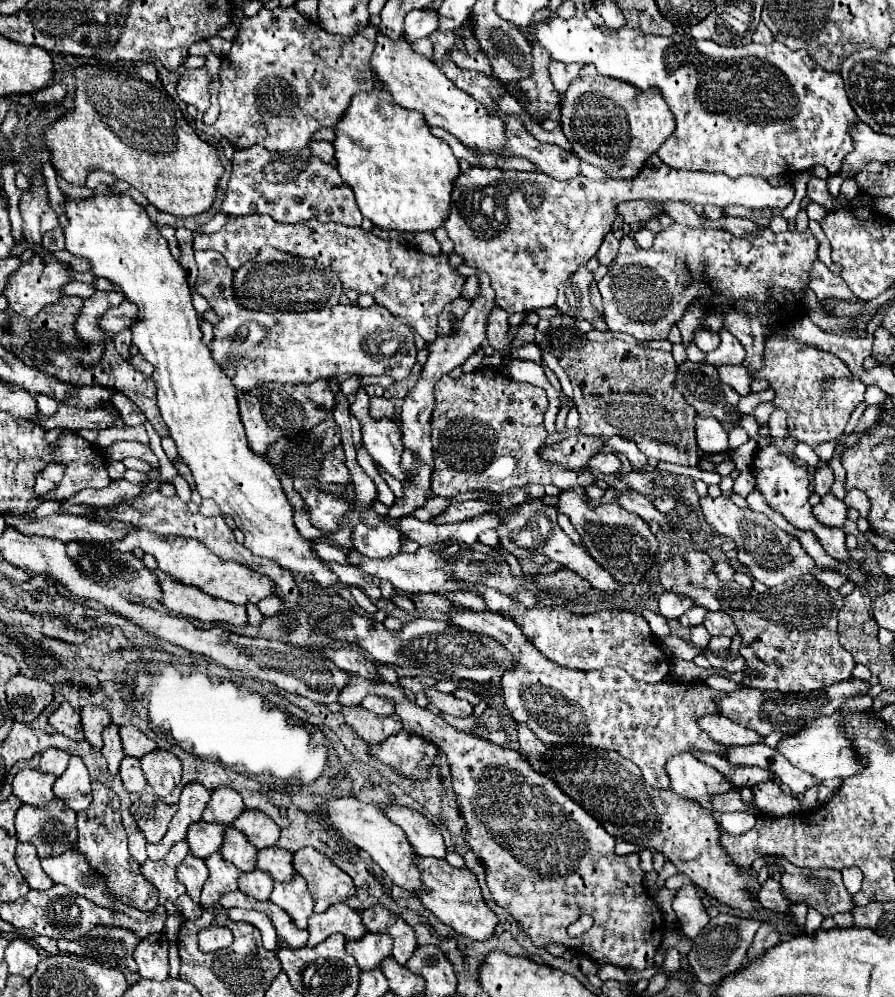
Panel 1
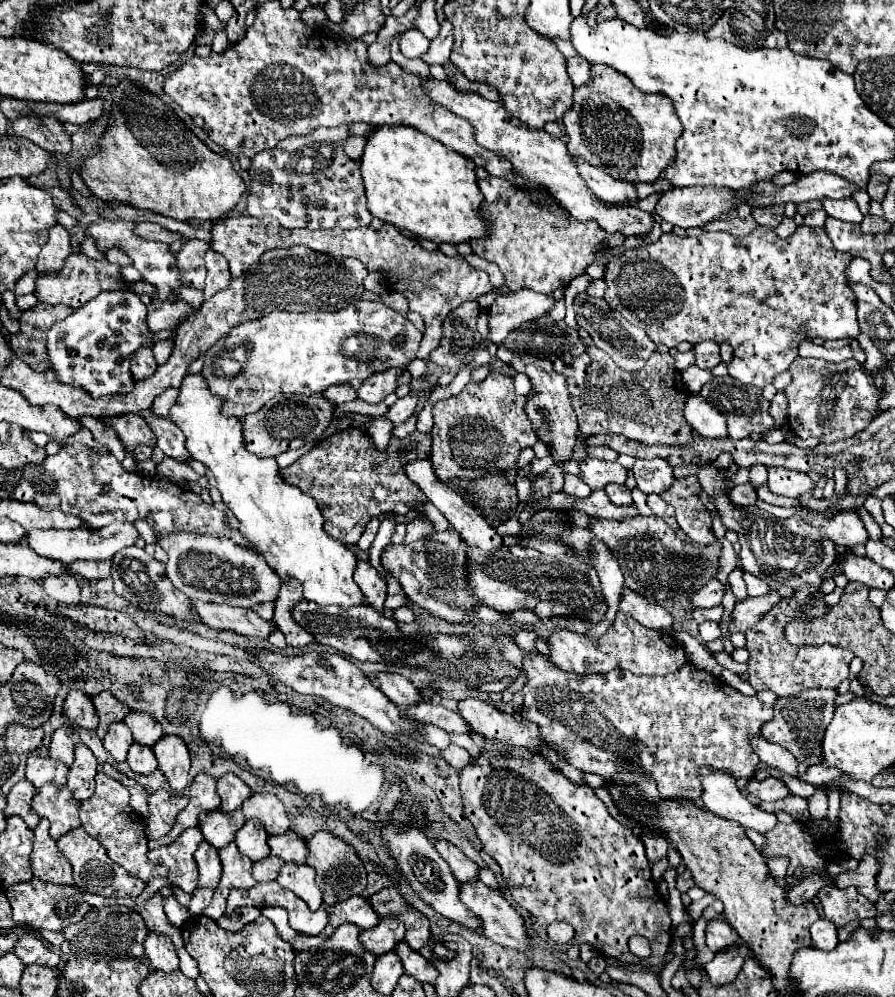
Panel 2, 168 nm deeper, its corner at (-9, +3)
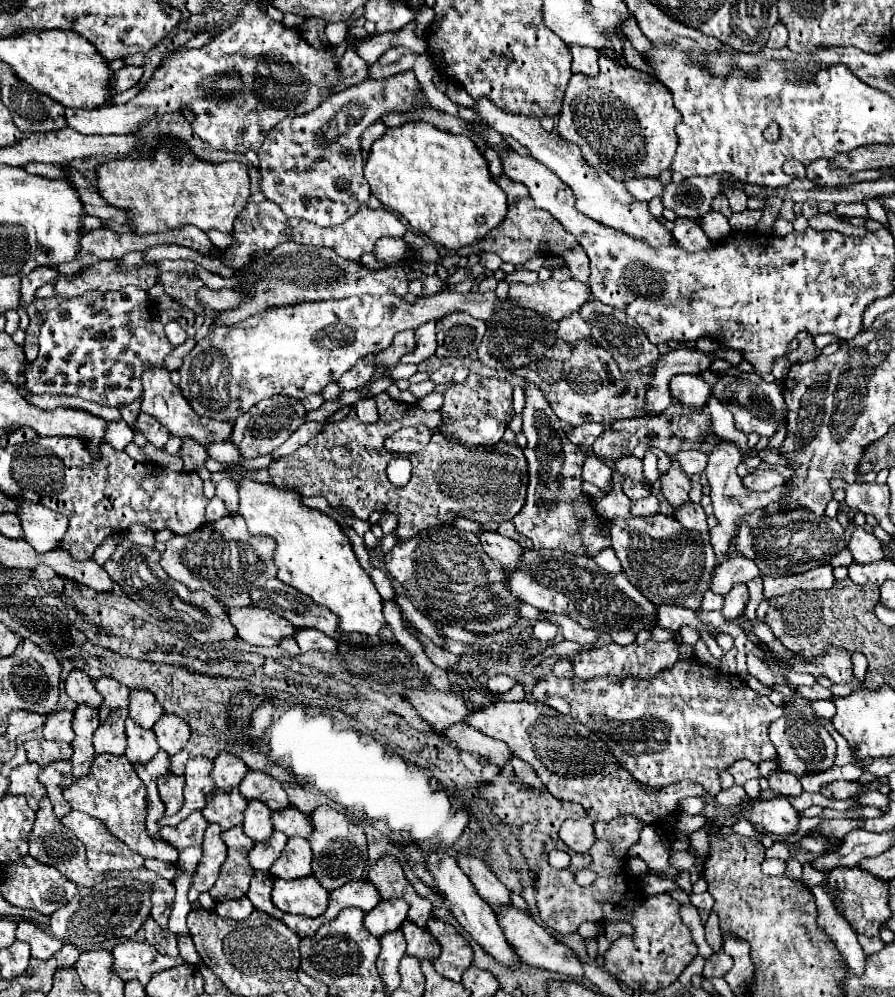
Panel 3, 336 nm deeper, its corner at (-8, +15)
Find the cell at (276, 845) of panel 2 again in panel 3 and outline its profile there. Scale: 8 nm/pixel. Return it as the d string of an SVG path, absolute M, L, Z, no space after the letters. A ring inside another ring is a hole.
M286 807L282 811L274 811L272 813L272 823L276 831L286 833L288 837L292 835L300 835L300 837L308 837L314 829L312 821L308 815L304 815L302 811L296 811L296 807Z

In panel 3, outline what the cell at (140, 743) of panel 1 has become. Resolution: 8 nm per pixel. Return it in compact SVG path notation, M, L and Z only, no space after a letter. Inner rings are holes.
M134 689L130 693L130 717L144 729L152 729L152 725L162 717L164 709L156 701L150 691Z

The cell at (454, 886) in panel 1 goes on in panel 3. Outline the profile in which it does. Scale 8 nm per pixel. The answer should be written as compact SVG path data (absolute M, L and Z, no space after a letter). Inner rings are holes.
M512 907L512 909L508 909L508 913L498 913L498 921L500 921L500 927L504 929L504 933L508 937L508 943L512 943L512 947L516 947L516 953L524 963L538 967L538 969L544 969L544 971L552 971L552 973L562 973L562 975L570 975L570 977L578 977L578 979L584 977L582 963L580 963L578 955L568 945L554 939L528 913Z

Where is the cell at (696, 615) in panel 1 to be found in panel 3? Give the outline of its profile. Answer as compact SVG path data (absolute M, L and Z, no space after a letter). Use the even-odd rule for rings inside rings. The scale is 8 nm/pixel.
M712 591L704 593L704 601L702 601L702 609L704 611L716 611L716 609L722 609L722 605L724 605L724 597L722 595L716 595Z

